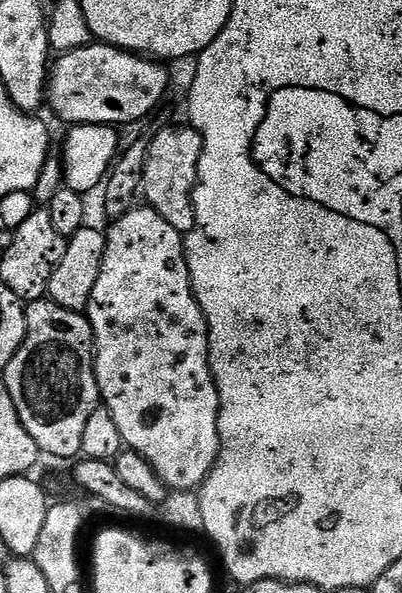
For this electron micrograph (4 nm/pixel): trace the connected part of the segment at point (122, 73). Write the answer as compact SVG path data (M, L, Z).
M89 43L69 53L61 54L53 62L48 73L48 109L60 120L71 125L113 125L121 127L136 120L146 121L162 101L170 77L166 74L167 66L145 55L127 53L114 45Z

